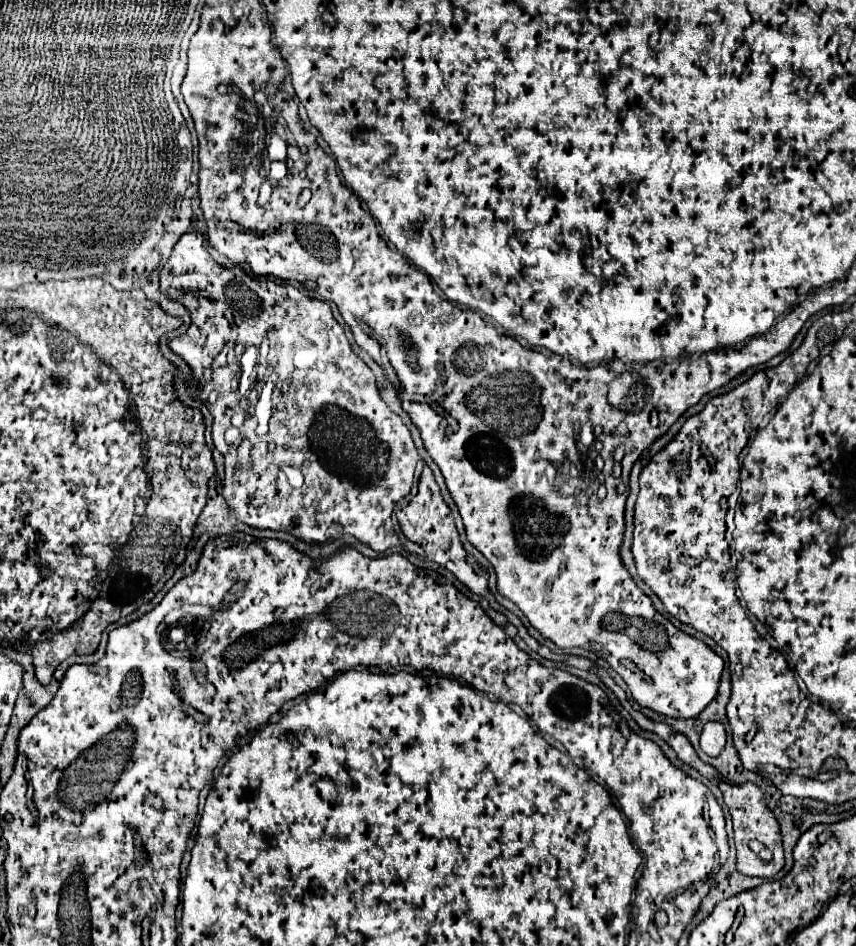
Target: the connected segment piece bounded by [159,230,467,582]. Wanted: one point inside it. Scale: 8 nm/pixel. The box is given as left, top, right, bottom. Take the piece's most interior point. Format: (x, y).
(332, 400)

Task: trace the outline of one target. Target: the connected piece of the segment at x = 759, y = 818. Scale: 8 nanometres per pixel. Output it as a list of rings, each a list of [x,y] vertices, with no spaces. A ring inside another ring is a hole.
[[[735,784],[735,792],[725,792],[725,804],[733,818],[733,832],[735,832],[735,848],[737,848],[737,872],[743,876],[761,876],[769,878],[775,876],[783,866],[783,844],[781,844],[781,830],[773,816],[773,812],[761,802],[761,788],[755,784]],[[751,842],[759,842],[759,850],[751,850]]]

